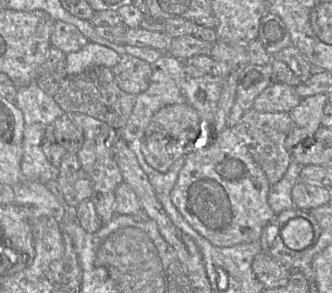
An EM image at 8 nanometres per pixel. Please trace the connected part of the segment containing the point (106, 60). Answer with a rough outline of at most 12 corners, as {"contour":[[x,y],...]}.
{"contour":[[88,42],[66,54],[67,76],[91,67],[113,68],[121,55]]}

